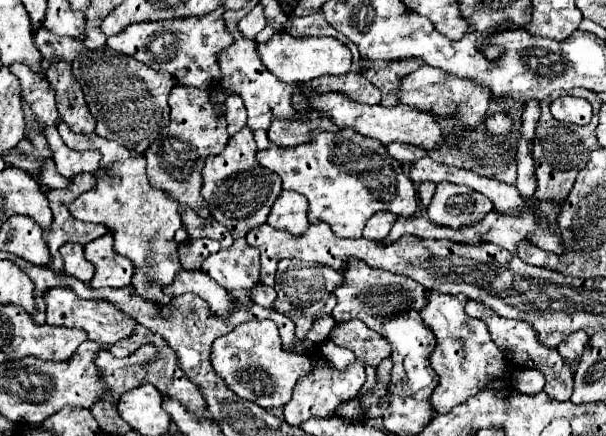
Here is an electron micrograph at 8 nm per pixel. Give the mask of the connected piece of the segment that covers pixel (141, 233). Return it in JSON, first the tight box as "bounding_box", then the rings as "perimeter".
{"bounding_box":[57,121,181,315],"perimeter":[[[63,121],[57,123],[57,131],[61,133],[67,147],[75,151],[99,149],[101,161],[99,169],[95,171],[95,189],[79,195],[71,205],[69,211],[79,221],[99,221],[107,225],[113,233],[113,249],[127,257],[133,267],[131,289],[145,301],[151,301],[159,307],[159,315],[169,315],[169,305],[173,297],[163,293],[163,285],[171,285],[175,273],[179,273],[179,243],[175,241],[175,231],[181,227],[181,217],[177,213],[179,203],[171,201],[171,197],[163,195],[161,189],[149,185],[145,175],[145,157],[127,149],[127,145],[119,145],[117,141],[107,141],[95,133],[91,135],[75,135]]]}

